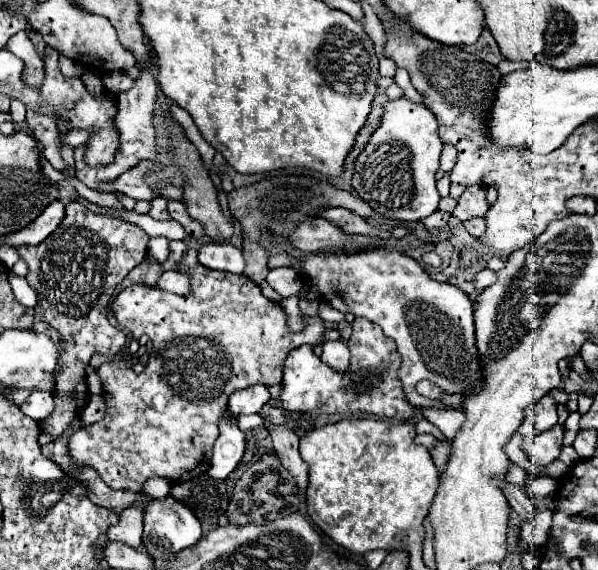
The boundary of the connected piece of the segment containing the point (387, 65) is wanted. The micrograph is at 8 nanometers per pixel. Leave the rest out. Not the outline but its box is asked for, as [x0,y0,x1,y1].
[379,57,397,77]

